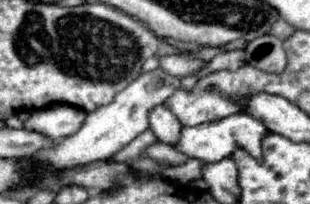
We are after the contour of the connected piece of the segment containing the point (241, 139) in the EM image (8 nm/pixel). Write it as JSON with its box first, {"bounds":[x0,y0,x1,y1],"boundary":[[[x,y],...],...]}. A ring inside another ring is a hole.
{"bounds":[176,114,270,164],"boundary":[[[236,114],[236,116],[228,116],[224,120],[218,120],[218,122],[208,122],[208,124],[200,124],[200,126],[192,126],[192,128],[182,128],[182,140],[180,140],[180,144],[176,144],[176,148],[190,158],[202,160],[204,164],[220,162],[224,158],[230,158],[236,148],[246,150],[254,160],[262,162],[262,140],[268,134],[270,134],[270,130],[260,120],[252,118],[250,114]]]}

